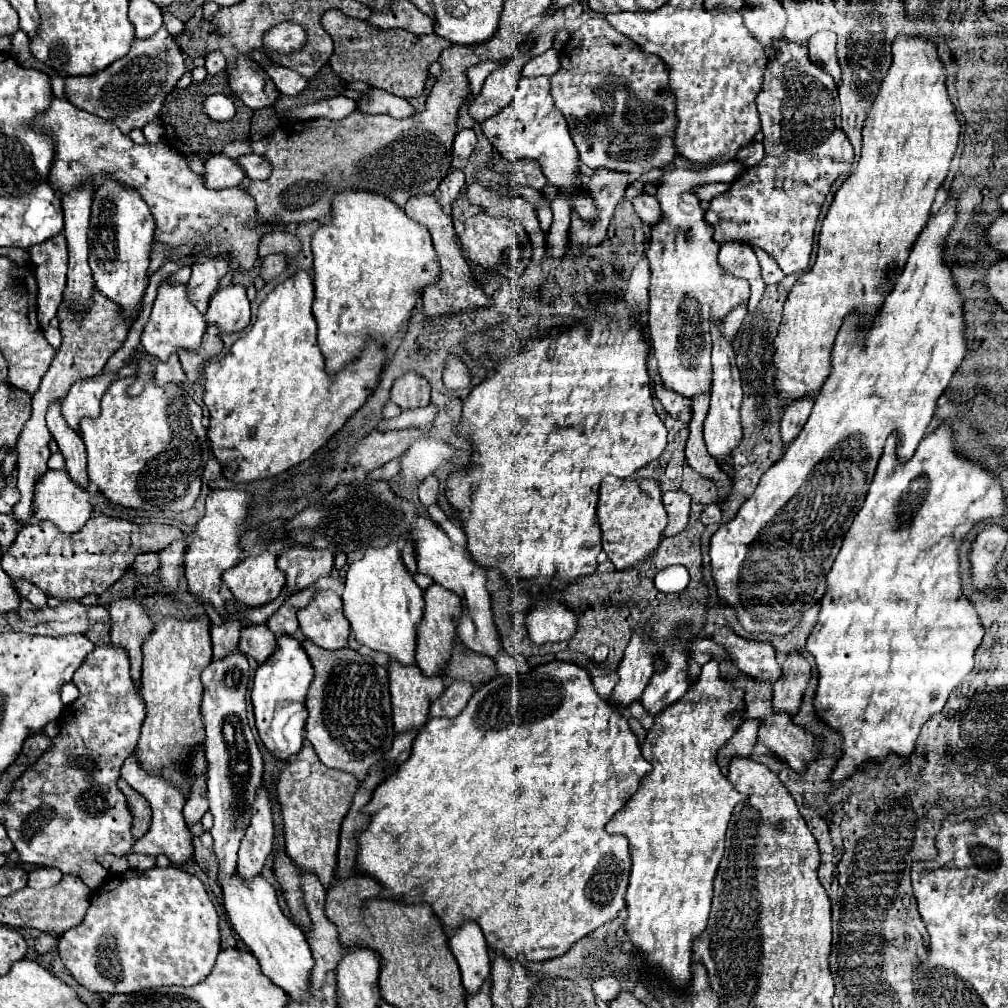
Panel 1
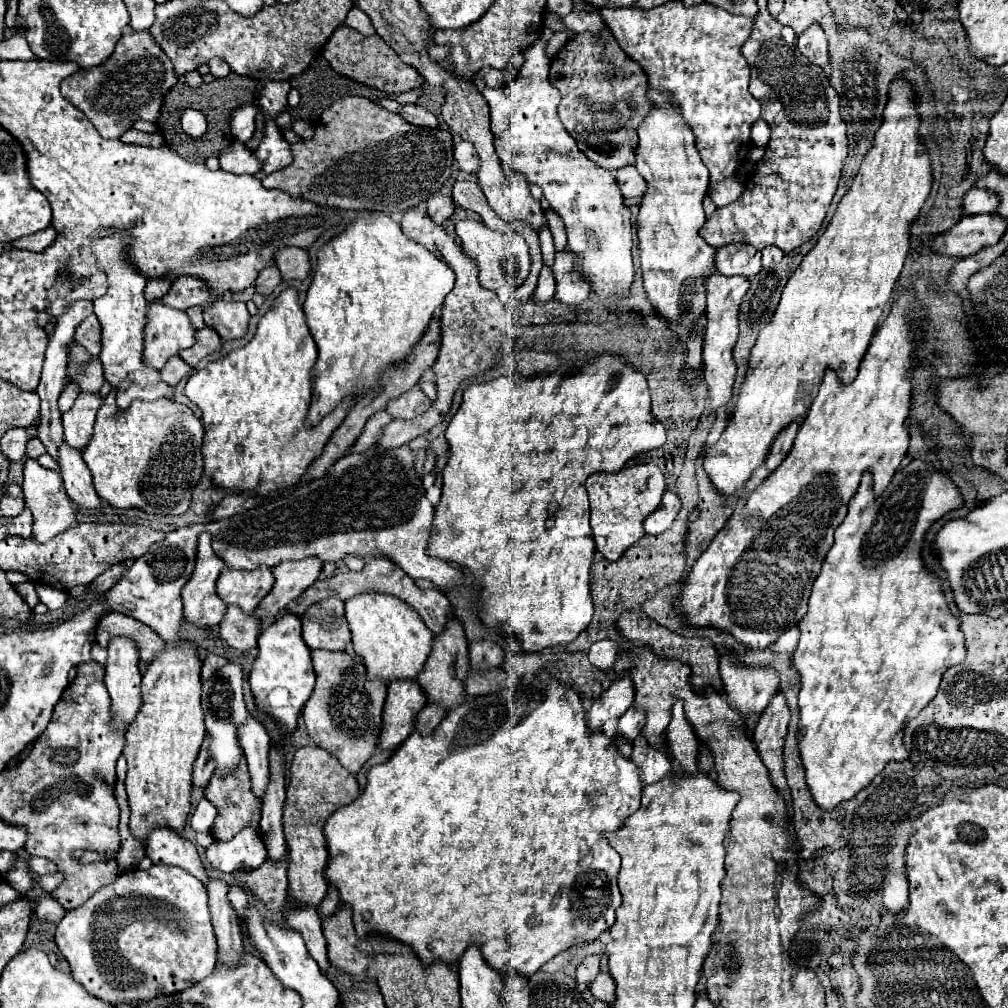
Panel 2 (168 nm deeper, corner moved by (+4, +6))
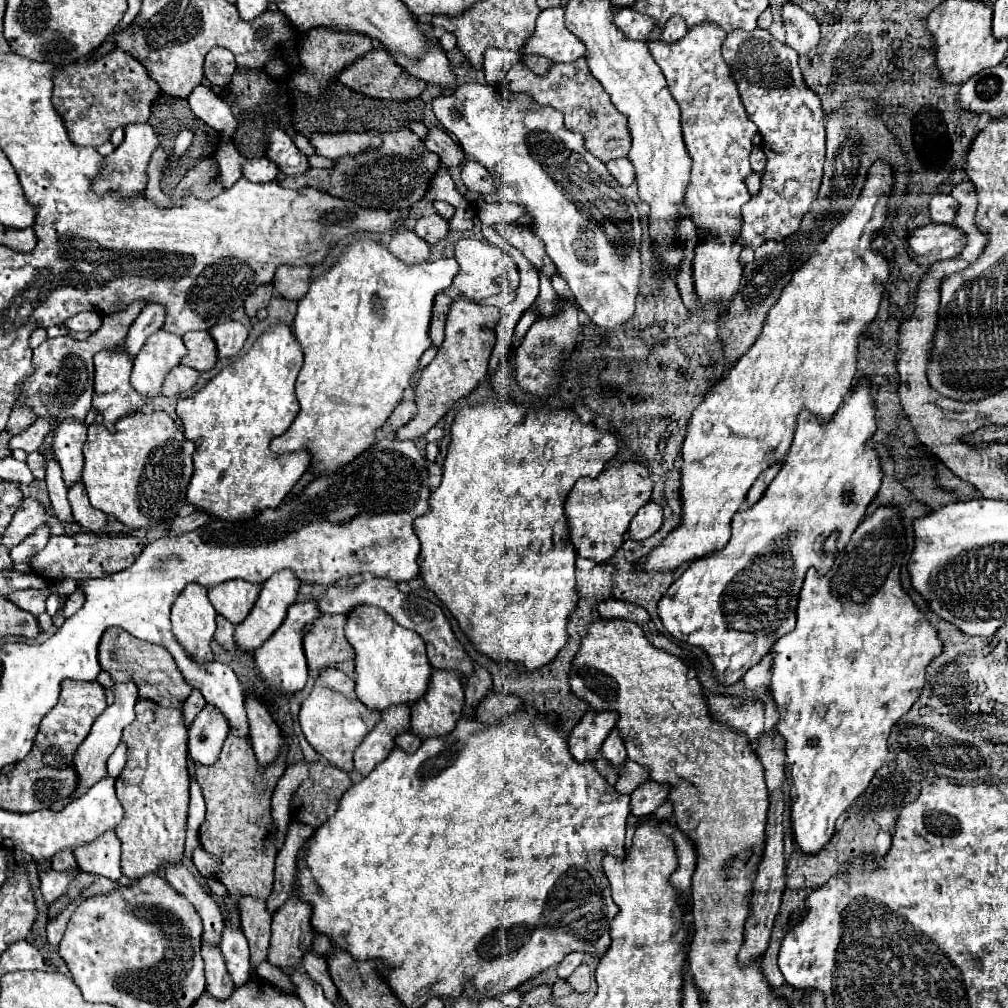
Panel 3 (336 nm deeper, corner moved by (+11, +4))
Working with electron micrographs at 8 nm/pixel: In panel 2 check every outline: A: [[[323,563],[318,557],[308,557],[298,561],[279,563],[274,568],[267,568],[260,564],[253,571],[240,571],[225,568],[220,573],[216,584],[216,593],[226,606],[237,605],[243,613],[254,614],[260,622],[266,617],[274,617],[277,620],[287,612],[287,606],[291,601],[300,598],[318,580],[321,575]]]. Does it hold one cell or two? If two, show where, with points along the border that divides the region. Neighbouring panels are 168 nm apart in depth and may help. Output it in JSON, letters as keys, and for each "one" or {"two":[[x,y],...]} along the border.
{"A":{"two":[[271,568],[274,579],[273,584],[259,601],[253,613]]}}

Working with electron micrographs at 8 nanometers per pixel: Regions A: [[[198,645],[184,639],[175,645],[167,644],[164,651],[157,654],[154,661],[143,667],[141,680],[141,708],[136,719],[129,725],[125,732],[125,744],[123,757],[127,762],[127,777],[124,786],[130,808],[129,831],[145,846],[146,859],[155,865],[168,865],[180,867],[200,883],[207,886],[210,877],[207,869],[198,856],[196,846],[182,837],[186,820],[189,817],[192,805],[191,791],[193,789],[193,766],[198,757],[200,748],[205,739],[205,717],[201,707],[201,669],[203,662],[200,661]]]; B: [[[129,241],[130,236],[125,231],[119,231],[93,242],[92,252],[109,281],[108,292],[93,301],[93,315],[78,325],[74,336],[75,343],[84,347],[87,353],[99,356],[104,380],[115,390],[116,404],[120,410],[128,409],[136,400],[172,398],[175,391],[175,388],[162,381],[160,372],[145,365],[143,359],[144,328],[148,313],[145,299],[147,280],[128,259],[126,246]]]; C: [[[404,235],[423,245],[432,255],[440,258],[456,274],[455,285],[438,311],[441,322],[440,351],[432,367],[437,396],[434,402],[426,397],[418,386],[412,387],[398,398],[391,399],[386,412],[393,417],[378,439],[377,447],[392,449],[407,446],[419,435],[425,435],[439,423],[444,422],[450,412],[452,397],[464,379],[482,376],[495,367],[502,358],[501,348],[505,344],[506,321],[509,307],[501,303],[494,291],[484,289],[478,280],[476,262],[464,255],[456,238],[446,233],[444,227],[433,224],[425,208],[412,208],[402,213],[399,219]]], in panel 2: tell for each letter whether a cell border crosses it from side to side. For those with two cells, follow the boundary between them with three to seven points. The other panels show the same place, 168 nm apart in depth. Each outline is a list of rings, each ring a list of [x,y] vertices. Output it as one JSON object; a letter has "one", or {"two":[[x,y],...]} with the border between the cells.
{"A":{"two":[[181,836],[171,828],[158,826],[148,834],[144,845]]},"B":{"two":[[93,314],[101,327],[99,355]]},"C":{"two":[[431,402],[426,410],[413,418],[393,419]]}}

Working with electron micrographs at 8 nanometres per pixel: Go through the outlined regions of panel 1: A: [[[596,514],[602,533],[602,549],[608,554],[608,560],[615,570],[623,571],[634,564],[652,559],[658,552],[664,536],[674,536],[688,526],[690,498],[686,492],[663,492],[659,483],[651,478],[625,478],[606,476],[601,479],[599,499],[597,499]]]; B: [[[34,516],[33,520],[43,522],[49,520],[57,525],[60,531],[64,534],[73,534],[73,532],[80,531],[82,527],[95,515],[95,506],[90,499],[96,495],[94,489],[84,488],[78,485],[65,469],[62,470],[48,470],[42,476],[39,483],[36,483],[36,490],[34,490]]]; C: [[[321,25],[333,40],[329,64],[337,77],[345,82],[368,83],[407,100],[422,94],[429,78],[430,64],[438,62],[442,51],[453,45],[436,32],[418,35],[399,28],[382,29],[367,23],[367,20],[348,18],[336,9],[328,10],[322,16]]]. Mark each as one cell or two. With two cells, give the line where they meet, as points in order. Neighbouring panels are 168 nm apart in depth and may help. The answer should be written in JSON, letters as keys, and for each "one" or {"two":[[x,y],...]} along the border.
{"A":{"two":[[663,492],[661,501],[667,515],[667,522],[663,528],[665,535]]},"B":"one","C":"one"}

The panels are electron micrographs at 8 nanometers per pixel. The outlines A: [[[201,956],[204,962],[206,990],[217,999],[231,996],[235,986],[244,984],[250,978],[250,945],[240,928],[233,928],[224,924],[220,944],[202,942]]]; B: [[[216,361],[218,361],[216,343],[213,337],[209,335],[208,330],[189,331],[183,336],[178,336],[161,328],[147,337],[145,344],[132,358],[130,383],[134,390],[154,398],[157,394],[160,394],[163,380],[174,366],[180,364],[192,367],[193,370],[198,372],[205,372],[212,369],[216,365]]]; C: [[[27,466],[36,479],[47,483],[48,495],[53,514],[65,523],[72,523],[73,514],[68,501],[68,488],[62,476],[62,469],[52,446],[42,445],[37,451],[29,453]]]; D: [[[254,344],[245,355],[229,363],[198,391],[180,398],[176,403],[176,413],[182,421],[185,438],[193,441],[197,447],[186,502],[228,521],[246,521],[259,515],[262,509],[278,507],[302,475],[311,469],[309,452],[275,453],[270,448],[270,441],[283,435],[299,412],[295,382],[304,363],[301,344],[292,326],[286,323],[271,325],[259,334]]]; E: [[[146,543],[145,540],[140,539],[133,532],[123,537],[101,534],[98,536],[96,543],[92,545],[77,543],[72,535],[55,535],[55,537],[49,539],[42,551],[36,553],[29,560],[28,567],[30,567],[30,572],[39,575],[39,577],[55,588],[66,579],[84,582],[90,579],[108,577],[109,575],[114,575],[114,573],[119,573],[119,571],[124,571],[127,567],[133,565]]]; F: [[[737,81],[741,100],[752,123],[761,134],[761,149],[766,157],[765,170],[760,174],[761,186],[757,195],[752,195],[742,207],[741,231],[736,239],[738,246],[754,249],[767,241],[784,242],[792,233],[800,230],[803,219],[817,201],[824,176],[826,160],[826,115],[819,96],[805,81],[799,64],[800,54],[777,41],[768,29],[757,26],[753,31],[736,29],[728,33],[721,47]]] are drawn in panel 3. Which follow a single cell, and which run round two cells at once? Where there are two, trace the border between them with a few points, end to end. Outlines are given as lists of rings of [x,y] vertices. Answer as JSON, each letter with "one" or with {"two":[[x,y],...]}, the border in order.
{"A":{"two":[[219,944],[218,947],[223,954],[228,973],[236,985]]},"B":{"two":[[182,336],[186,350],[179,359],[180,363]]},"C":{"two":[[39,450],[38,452],[45,463],[44,479]]},"D":"one","E":"one","F":"one"}

